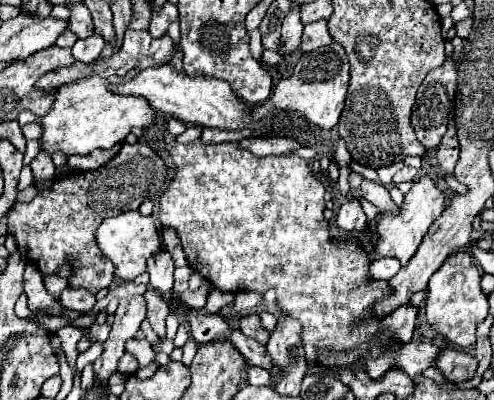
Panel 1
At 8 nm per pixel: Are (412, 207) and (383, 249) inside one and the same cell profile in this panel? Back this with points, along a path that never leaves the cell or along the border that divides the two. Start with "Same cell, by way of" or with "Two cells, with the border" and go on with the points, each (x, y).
Same cell, by way of (415, 221)

